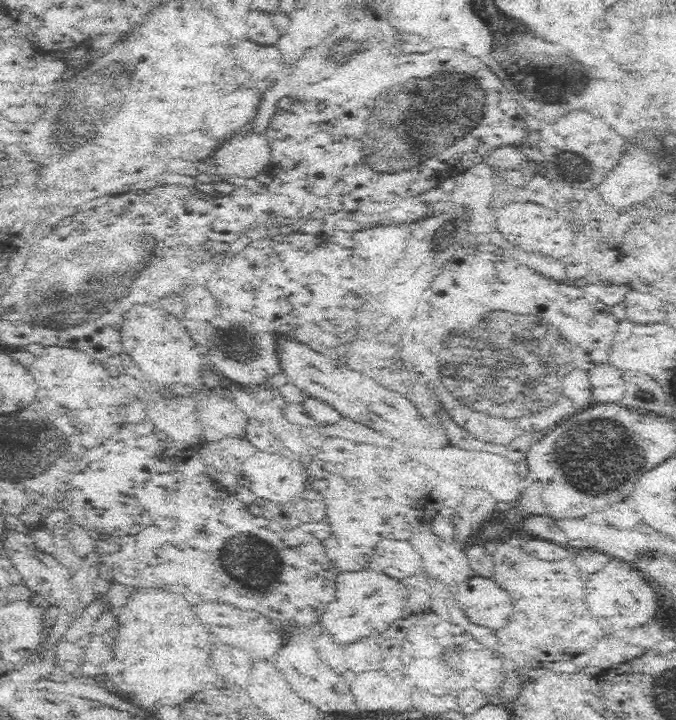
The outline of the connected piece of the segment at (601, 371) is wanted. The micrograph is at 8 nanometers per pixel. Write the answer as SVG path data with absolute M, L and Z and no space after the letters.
M608 361L592 367L589 371L589 381L593 398L618 402L624 395L625 381L623 372Z

